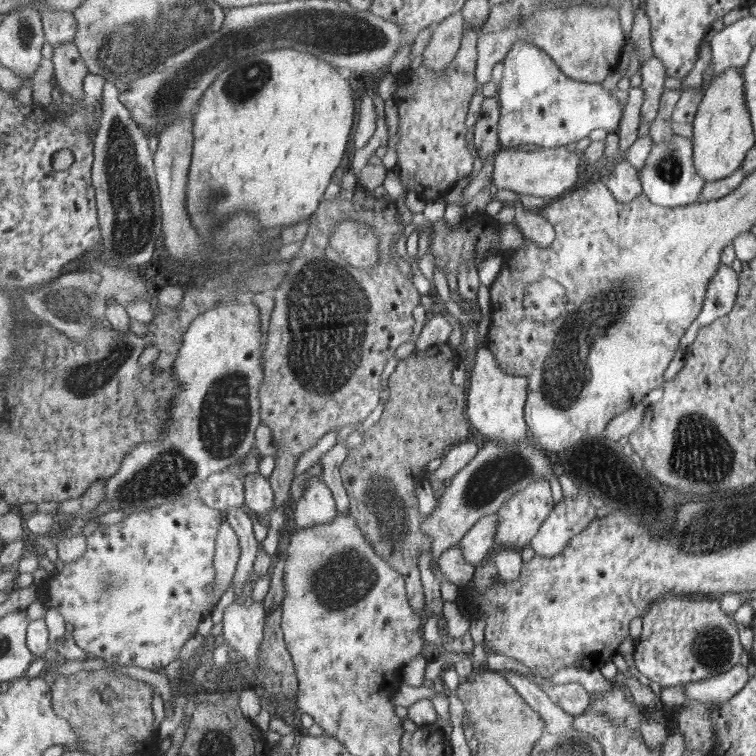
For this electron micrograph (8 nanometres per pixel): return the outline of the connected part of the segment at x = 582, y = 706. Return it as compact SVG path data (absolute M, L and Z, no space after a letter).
M536 677L537 683L557 706L571 716L582 715L592 704L594 695L587 692L579 682L553 684L547 677Z

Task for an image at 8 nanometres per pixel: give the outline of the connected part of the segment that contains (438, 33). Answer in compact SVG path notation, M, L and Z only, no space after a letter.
M460 11L436 24L421 54L421 64L435 71L447 68L461 48L465 22L465 17Z

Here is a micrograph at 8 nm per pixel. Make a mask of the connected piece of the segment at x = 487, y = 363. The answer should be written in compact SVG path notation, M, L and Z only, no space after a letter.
M485 345L477 351L468 391L468 419L482 435L496 442L521 442L529 437L530 428L526 421L528 378L501 368L499 360L495 360L491 349Z

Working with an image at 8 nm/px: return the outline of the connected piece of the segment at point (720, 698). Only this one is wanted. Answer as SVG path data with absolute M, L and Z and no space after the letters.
M739 665L722 675L686 684L685 701L697 700L701 704L719 704L729 700L748 682L746 668Z

